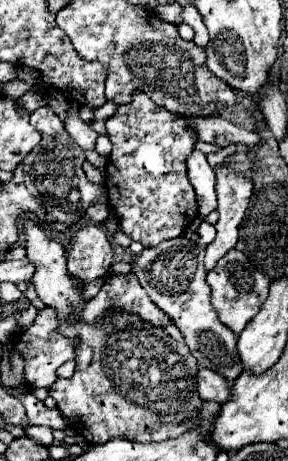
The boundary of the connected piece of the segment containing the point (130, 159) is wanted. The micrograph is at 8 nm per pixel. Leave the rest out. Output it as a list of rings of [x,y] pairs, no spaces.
[[[141,94],[137,112],[113,114],[107,118],[105,128],[113,144],[107,160],[105,186],[109,206],[117,214],[123,232],[145,248],[181,236],[191,218],[197,216],[195,190],[185,170],[185,158],[191,154],[197,138],[189,130],[187,118],[157,108],[151,98]]]

